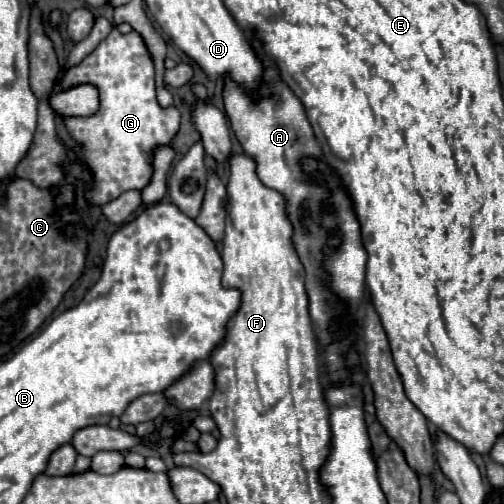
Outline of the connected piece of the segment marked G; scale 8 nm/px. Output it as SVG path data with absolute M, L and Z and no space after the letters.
M112 29L80 65L66 71L60 87L66 91L82 83L90 83L98 89L100 107L88 117L64 117L66 131L80 145L80 159L70 163L66 173L74 179L82 179L86 167L94 183L86 185L84 199L88 205L102 207L118 199L124 191L142 191L150 183L154 149L170 145L176 137L180 129L180 111L174 105L168 109L158 105L154 61L134 29L126 35Z

